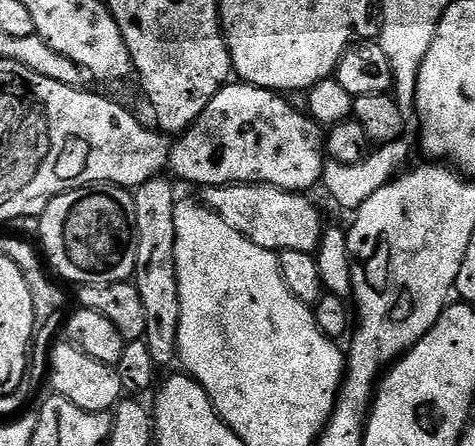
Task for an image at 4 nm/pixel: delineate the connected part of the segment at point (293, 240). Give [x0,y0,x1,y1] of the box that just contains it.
[203,182,326,253]

